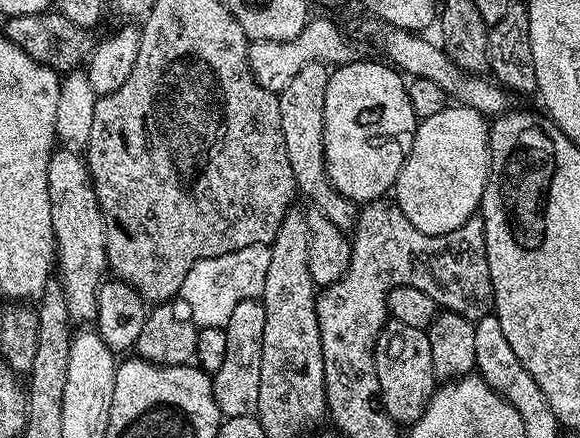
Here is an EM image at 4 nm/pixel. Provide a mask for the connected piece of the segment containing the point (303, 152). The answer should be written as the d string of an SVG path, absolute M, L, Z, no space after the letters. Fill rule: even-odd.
M322 61L306 63L284 90L278 95L282 111L282 136L286 138L286 155L290 159L290 167L294 171L294 183L299 196L309 197L311 204L330 223L339 229L348 231L356 224L358 216L357 202L346 199L330 183L330 175L326 171L324 158L324 120L326 119L326 83L328 82L329 66Z

